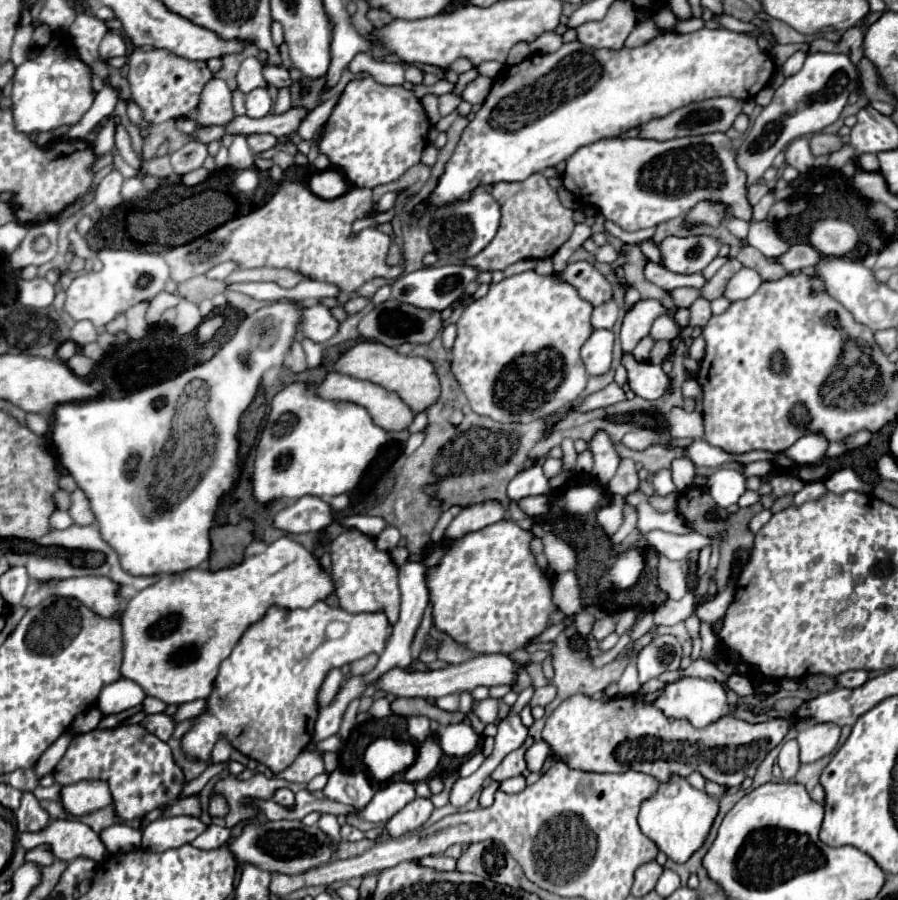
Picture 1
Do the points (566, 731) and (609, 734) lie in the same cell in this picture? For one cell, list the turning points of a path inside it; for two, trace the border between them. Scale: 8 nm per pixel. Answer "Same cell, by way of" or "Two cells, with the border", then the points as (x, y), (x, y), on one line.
Same cell, by way of (587, 740)

